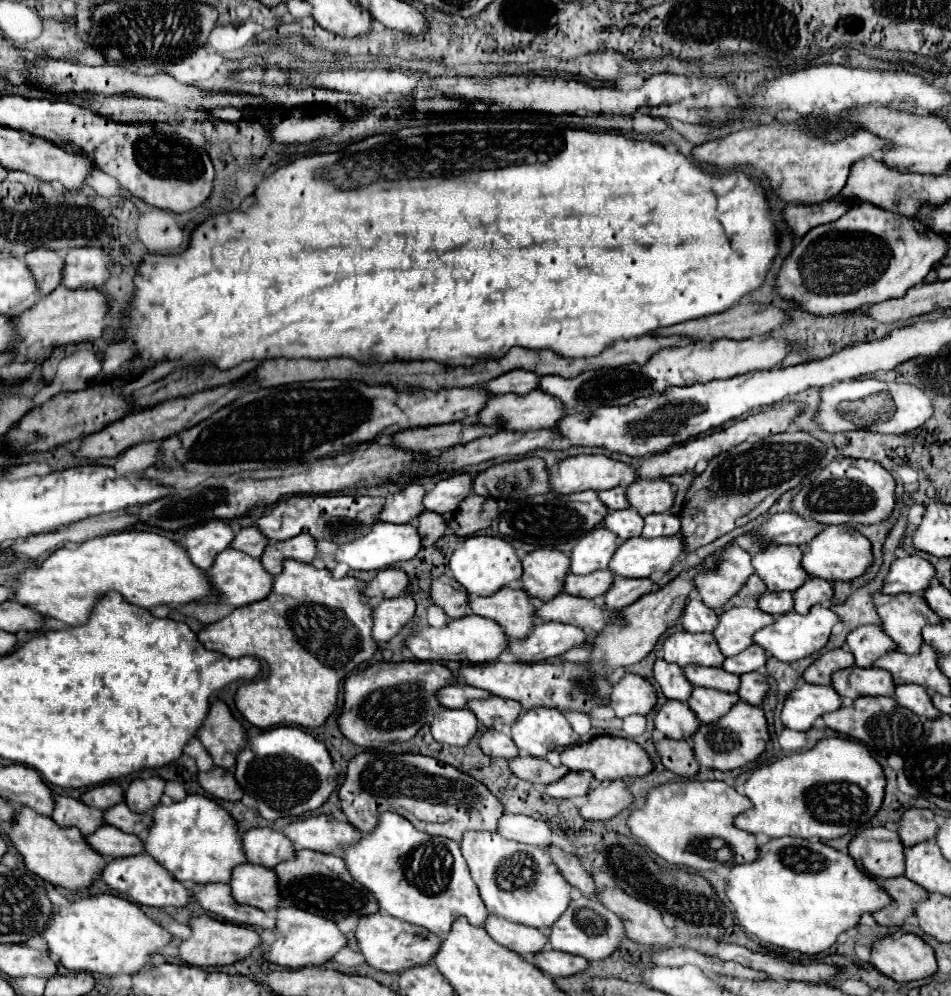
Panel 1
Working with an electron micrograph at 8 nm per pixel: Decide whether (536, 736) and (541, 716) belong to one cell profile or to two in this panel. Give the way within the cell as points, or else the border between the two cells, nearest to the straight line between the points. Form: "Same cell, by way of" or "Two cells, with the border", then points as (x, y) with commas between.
Same cell, by way of (541, 734)

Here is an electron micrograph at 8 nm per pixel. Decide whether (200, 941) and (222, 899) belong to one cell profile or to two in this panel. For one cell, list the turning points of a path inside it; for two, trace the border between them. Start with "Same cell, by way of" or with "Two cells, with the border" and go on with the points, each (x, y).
Two cells, with the border (204, 912), (221, 920), (258, 929), (260, 932)

